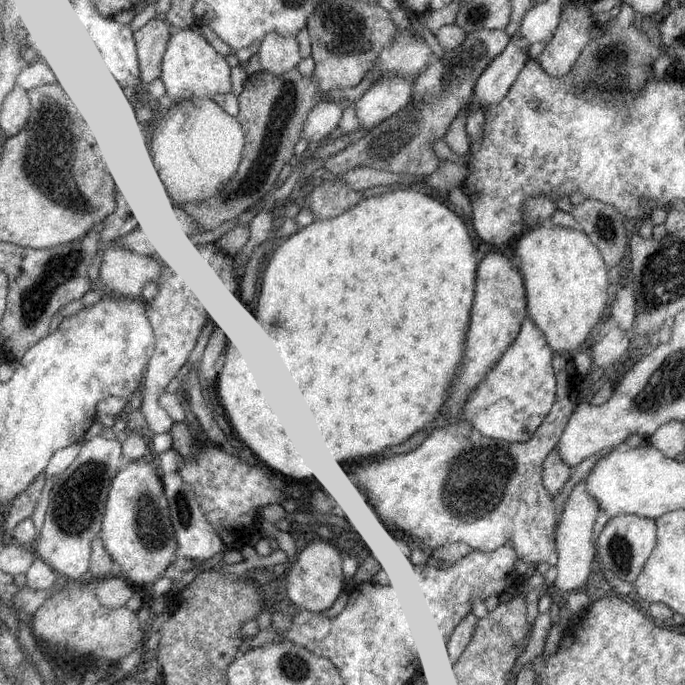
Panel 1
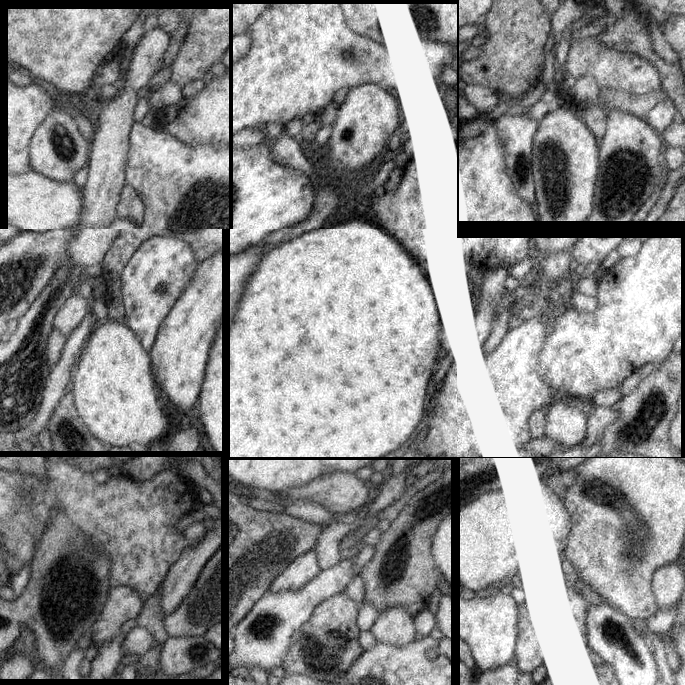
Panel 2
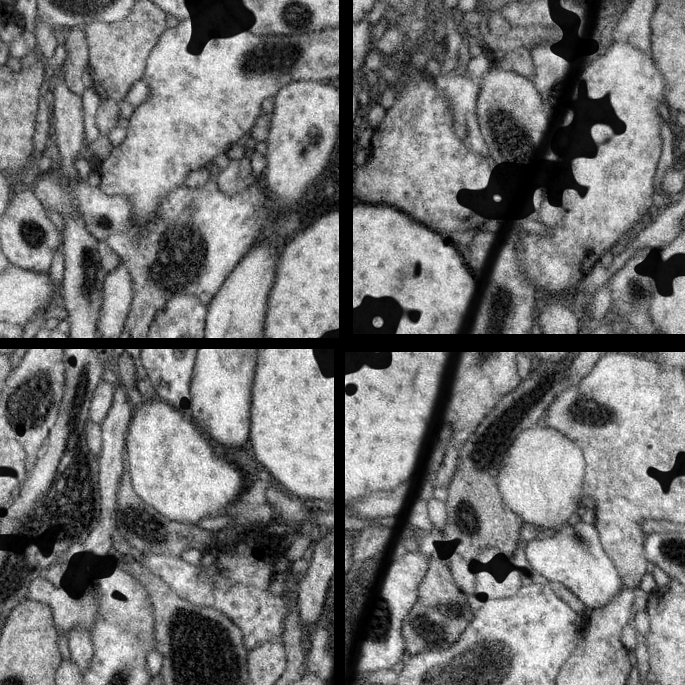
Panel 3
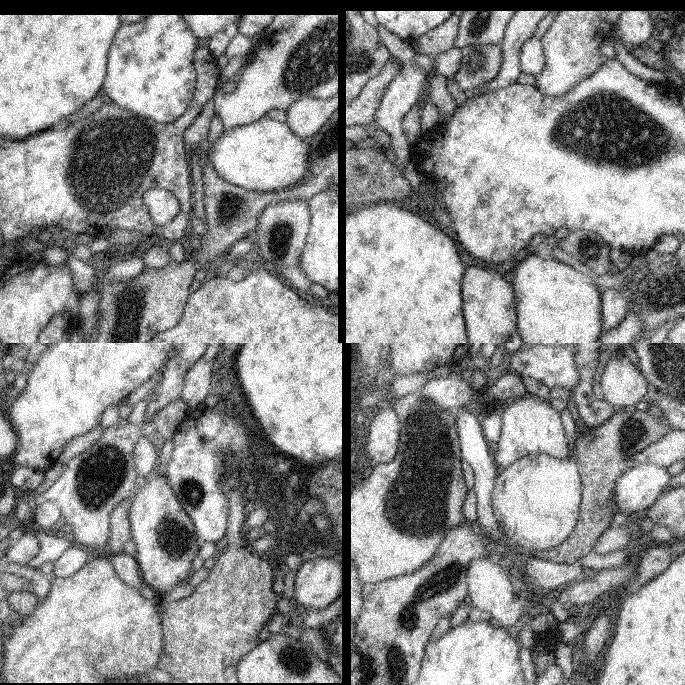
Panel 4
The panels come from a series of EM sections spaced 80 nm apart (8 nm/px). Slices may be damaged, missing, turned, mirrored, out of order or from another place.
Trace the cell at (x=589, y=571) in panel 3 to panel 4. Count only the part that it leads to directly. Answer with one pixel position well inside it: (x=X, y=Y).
(x=530, y=427)

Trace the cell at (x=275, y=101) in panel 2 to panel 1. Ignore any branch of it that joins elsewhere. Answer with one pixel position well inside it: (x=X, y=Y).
(x=378, y=643)

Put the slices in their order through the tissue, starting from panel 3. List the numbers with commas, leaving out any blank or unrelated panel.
3, 2, 1, 4

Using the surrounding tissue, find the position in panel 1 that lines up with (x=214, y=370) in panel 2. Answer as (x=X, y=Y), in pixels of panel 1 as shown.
(x=458, y=303)

